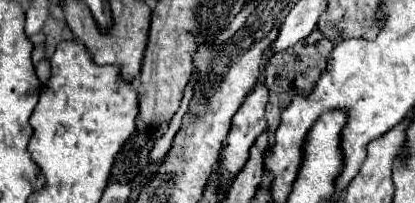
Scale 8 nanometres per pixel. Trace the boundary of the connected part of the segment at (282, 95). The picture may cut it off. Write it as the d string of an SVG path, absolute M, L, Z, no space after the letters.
M313 29L313 33L307 37L307 39L301 39L301 43L295 43L293 47L285 49L285 51L279 51L275 53L269 63L267 63L267 73L265 73L265 85L269 89L269 101L267 101L267 109L265 109L265 115L267 115L267 133L269 133L269 147L273 147L275 143L275 131L281 123L281 113L285 107L289 107L291 99L295 95L309 95L313 89L315 89L315 83L317 79L321 77L321 73L325 71L327 67L327 61L329 61L329 53L333 49L333 43L319 31L319 29Z

